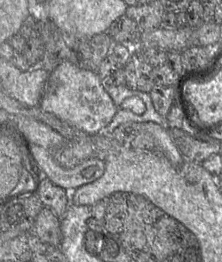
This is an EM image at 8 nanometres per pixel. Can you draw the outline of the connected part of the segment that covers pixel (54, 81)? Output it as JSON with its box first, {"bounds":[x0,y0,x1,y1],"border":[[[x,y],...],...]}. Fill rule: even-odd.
{"bounds":[39,61,117,134],"border":[[[69,61],[61,62],[50,72],[39,106],[86,134],[105,132],[117,111],[97,72],[81,68]]]}

